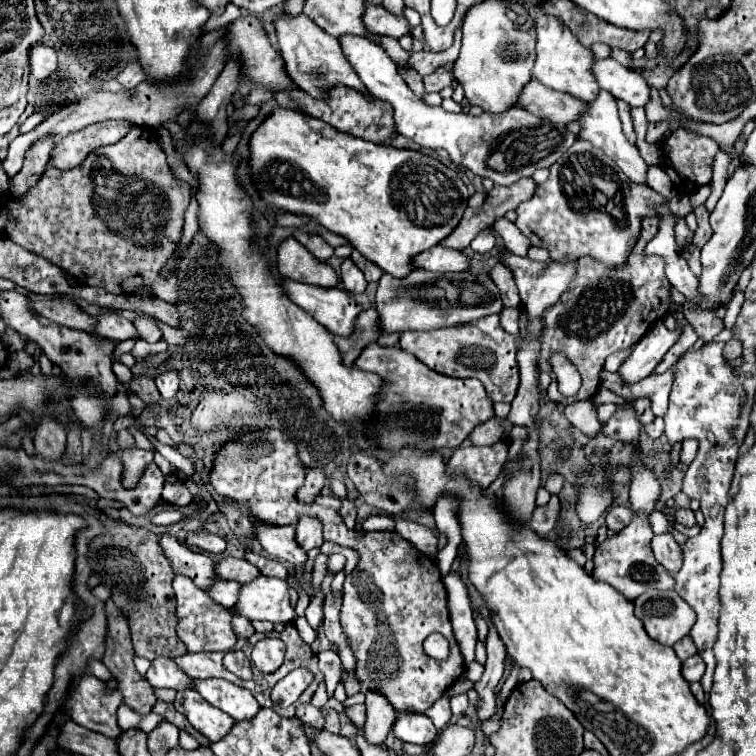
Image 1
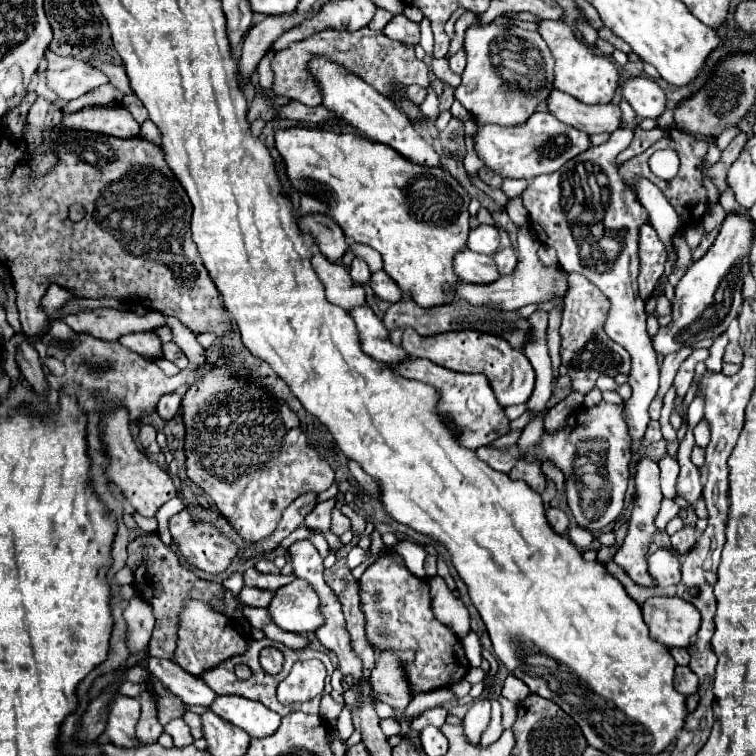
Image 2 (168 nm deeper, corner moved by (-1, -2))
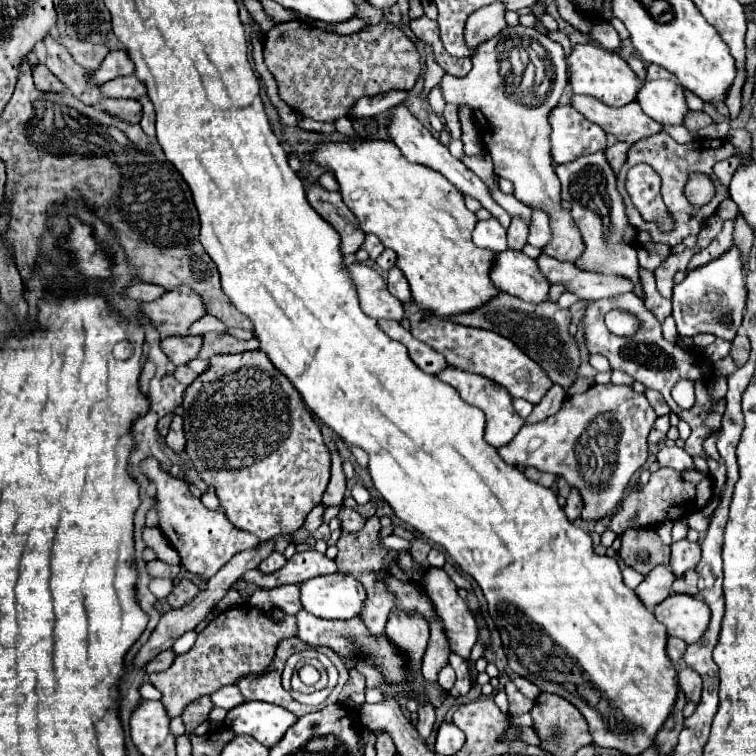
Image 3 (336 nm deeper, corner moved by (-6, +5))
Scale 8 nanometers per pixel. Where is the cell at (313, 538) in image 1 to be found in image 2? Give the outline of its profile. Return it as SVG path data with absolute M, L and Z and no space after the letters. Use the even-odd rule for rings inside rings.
M330 498L326 502L320 502L308 516L306 516L306 526L314 532L326 532L330 530L330 512L336 504L336 498Z

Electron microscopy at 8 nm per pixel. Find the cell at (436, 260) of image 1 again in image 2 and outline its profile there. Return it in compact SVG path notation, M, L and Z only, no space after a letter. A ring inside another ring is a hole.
M468 248L454 258L454 270L462 282L470 284L492 284L500 278L492 256L474 254Z

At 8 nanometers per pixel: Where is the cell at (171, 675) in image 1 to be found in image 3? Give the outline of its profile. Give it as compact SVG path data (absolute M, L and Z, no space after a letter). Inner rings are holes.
M235 685L231 687L221 687L221 691L215 691L211 693L211 701L215 707L223 707L223 709L231 709L239 703L243 703L243 695L239 693L239 689Z

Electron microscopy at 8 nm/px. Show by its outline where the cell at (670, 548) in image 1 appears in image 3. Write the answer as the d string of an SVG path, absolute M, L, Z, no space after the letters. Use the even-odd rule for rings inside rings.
M661 563L653 571L647 573L643 583L635 589L639 599L645 603L647 609L653 609L655 603L661 603L667 595L671 595L671 585L675 581L675 575L669 565Z

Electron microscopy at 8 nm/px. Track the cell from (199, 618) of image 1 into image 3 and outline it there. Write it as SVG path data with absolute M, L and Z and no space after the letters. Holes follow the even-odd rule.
M251 605L235 607L217 615L217 619L197 635L195 645L187 653L175 655L175 663L163 673L149 675L149 681L161 691L161 703L169 719L179 717L183 707L197 697L211 695L219 687L231 685L247 673L263 673L275 655L277 643L293 635L295 619L291 619L291 615L283 621L273 621L267 613Z

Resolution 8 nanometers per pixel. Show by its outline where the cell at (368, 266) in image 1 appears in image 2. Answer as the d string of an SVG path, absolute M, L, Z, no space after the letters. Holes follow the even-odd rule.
M384 270L372 274L370 286L372 286L372 290L376 292L376 296L380 296L382 300L388 300L388 302L392 302L392 304L398 302L398 300L402 300L402 290L398 288L398 284L396 284Z

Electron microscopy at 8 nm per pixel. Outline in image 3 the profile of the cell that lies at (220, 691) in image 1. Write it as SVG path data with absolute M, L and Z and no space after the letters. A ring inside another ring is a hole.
M245 701L227 711L225 725L235 733L255 737L265 747L273 747L295 723L295 715L279 705Z

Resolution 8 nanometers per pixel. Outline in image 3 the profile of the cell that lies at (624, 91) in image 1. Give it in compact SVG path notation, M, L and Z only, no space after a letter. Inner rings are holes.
M645 81L637 101L651 119L667 125L679 125L689 111L683 89L673 81Z

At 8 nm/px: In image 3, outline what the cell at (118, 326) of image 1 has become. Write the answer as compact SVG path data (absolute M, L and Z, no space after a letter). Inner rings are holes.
M201 335L195 337L165 337L161 339L163 353L171 359L175 365L185 365L191 359L195 359L197 351L201 349Z

